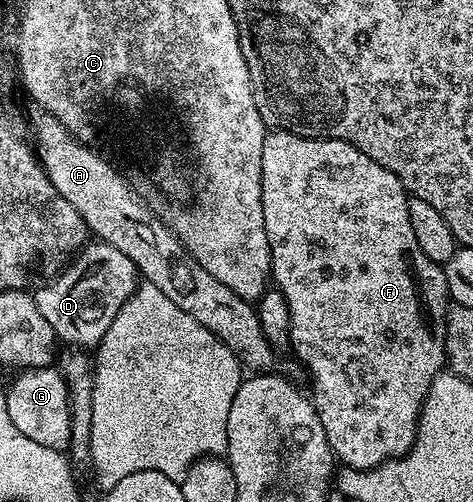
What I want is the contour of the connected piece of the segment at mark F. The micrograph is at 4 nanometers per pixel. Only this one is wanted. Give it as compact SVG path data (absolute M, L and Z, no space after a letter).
M284 131L266 132L263 139L263 171L261 172L263 187L263 223L267 231L267 243L271 251L272 284L281 292L287 301L289 312L289 344L291 353L301 360L305 373L309 376L309 385L313 388L311 400L319 423L323 423L323 432L327 435L327 443L331 447L334 458L347 469L373 469L394 457L402 457L413 446L417 434L417 420L421 414L423 403L429 394L431 383L438 373L446 368L445 360L445 316L451 308L451 298L445 270L434 263L430 257L423 255L423 247L419 247L419 239L415 239L415 231L411 228L409 215L409 199L403 183L387 167L375 163L363 151L359 151L351 143L340 141L334 137L297 137L294 133Z

